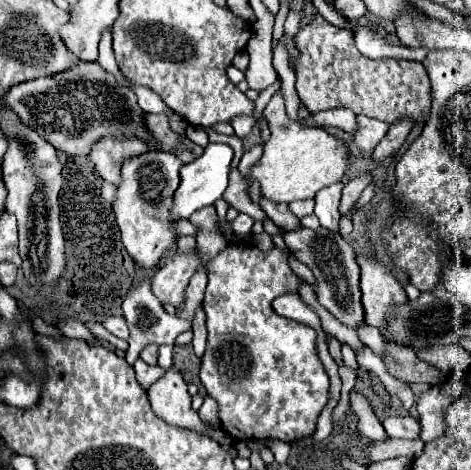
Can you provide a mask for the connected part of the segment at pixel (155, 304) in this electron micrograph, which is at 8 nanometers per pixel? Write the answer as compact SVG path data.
M144 280L136 288L132 288L132 292L128 292L128 296L126 296L124 304L122 304L122 310L124 310L124 318L128 320L128 326L132 328L132 338L128 340L130 348L126 352L126 361L131 366L133 366L136 356L138 356L138 336L142 336L140 344L158 344L158 346L160 344L174 344L178 334L182 334L182 332L192 328L188 320L166 314L164 306L156 300L156 296L150 290L150 280Z

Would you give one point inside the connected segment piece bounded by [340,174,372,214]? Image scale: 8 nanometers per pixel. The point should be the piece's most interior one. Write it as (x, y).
(352, 190)

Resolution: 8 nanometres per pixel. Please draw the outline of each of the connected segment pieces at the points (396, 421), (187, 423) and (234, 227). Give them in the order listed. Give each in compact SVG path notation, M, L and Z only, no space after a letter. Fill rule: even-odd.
M412 416L386 418L382 422L382 426L390 438L418 438L418 434L420 434L420 424Z
M172 368L166 370L166 374L148 388L148 398L150 398L154 414L162 418L166 424L204 434L222 446L228 446L232 442L232 438L222 428L214 430L206 426L198 418L198 412L192 412L190 394L180 372Z
M238 214L236 220L230 222L230 230L232 230L236 236L244 236L244 234L250 234L252 224L254 224L254 220L252 220L248 214Z

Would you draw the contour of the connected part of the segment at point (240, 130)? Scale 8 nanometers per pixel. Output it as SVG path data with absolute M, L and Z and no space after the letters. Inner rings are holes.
M234 116L234 118L230 120L230 124L232 124L236 136L238 136L238 138L244 138L244 136L250 134L252 126L256 124L256 118L254 118L254 116Z

